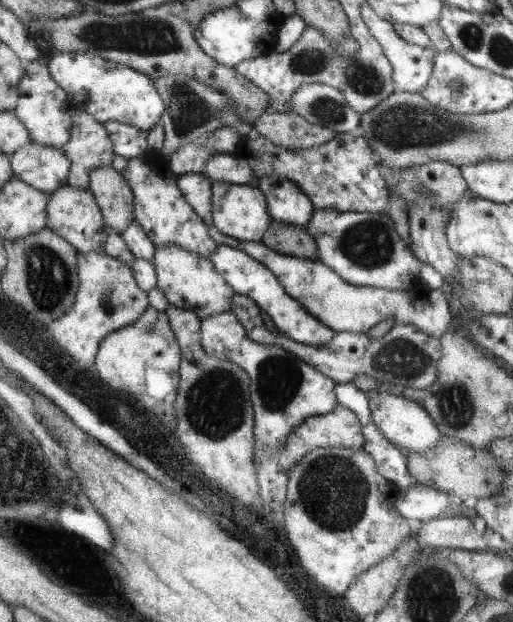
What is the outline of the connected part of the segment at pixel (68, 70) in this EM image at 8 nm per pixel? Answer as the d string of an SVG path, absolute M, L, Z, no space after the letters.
M53 53L49 58L48 70L53 81L65 91L70 99L77 105L78 109L89 114L94 120L101 124L109 121L125 123L141 131L153 130L161 120L165 112L165 103L157 93L154 81L140 71L135 71L129 66L109 61L101 57L93 57L88 53Z

